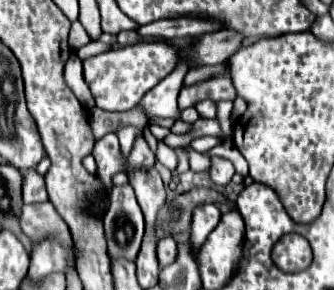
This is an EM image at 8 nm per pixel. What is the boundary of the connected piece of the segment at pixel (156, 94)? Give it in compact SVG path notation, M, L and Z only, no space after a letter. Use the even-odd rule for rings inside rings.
M184 63L176 65L176 69L164 77L156 87L152 87L138 103L138 107L146 113L148 121L154 117L180 117L176 99L182 89L184 75L188 73L188 67Z

